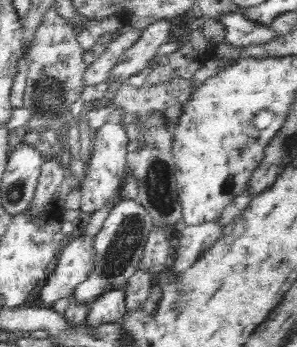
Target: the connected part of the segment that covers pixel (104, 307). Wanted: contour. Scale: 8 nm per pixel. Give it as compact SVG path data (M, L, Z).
M111 288L96 295L90 301L87 323L96 326L101 323L119 323L127 310L126 288Z

